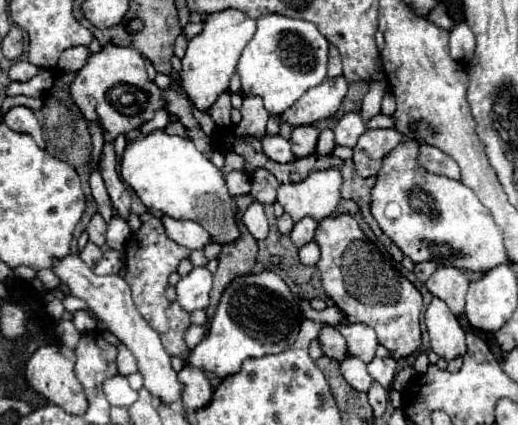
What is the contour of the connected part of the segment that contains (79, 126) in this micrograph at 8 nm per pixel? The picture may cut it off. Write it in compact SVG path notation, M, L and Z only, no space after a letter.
M58 74L54 88L44 98L42 108L34 110L34 114L36 114L36 118L38 118L40 126L42 126L48 154L52 154L58 160L64 160L64 162L72 164L76 168L80 180L82 180L82 188L84 188L84 194L86 194L86 206L88 208L86 208L86 212L82 214L82 220L76 226L74 236L78 238L84 232L84 228L90 222L90 218L96 214L96 204L94 204L94 198L92 198L90 186L88 186L88 176L90 176L88 162L90 162L90 156L92 156L92 138L90 138L90 132L88 132L88 122L84 120L82 112L78 110L78 106L70 98L70 84L68 82L72 82L72 80L74 80L74 74Z

